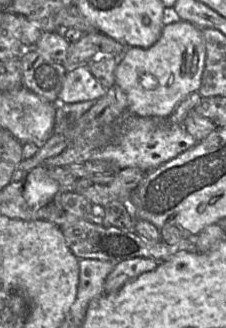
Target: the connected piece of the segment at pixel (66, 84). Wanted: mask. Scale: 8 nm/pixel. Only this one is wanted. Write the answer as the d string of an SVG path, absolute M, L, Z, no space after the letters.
M86 64L69 67L59 93L59 103L97 101L107 89L93 76Z

